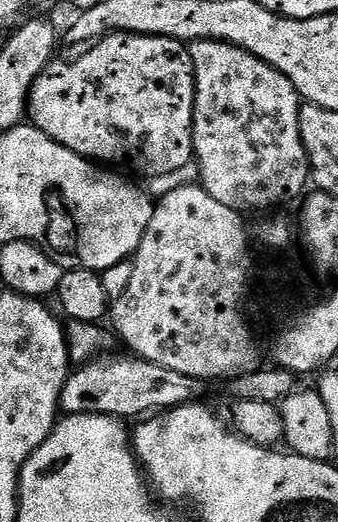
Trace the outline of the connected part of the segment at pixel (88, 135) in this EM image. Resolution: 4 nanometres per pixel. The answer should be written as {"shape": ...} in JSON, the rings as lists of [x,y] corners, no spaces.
{"shape":[[[108,34],[87,47],[88,54],[80,54],[73,62],[60,62],[54,60],[38,75],[28,93],[27,117],[31,125],[36,126],[50,140],[70,148],[70,152],[78,152],[84,158],[92,159],[96,164],[112,166],[125,166],[136,174],[141,174],[145,180],[158,176],[166,176],[170,172],[178,172],[183,166],[193,161],[192,152],[192,117],[194,116],[194,96],[196,95],[196,81],[194,80],[194,66],[190,60],[188,46],[178,40],[170,40],[162,36],[146,36],[145,34]]]}

